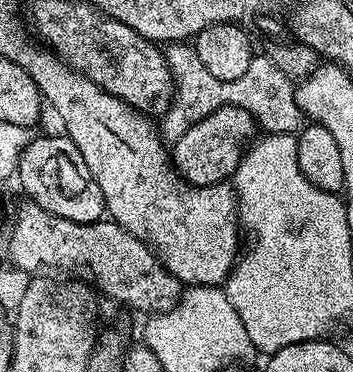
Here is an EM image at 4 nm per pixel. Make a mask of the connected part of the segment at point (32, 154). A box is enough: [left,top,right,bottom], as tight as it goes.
[16,135,106,224]

